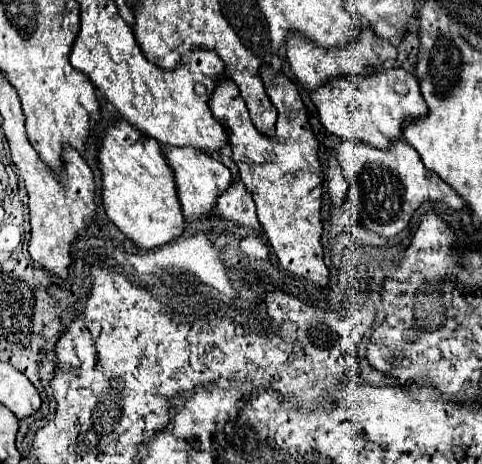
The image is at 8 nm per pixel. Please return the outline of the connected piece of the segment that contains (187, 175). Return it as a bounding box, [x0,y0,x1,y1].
[162,147,232,219]

